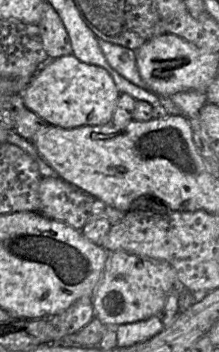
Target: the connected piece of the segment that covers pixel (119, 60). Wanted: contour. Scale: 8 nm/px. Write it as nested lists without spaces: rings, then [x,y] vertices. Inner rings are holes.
[[[99,39],[99,46],[107,62],[115,71],[134,85],[151,91],[139,74],[134,51],[101,39]]]

